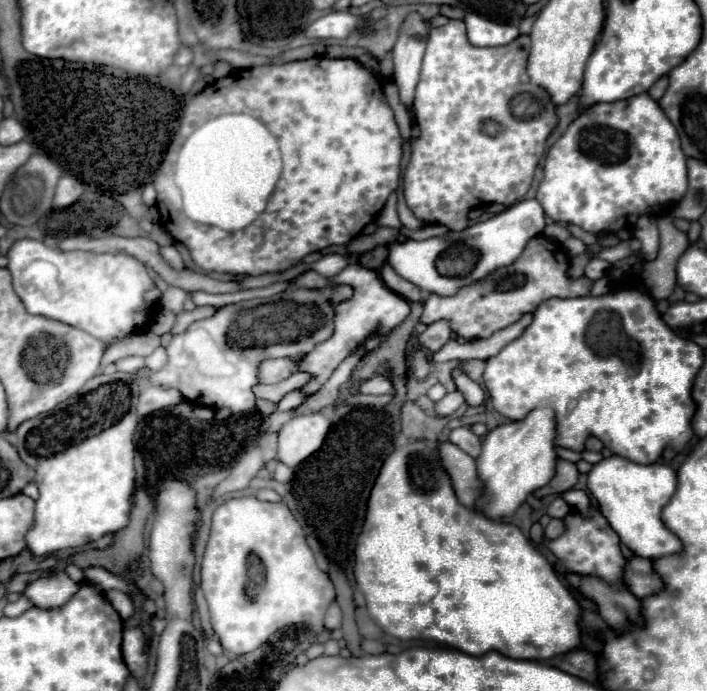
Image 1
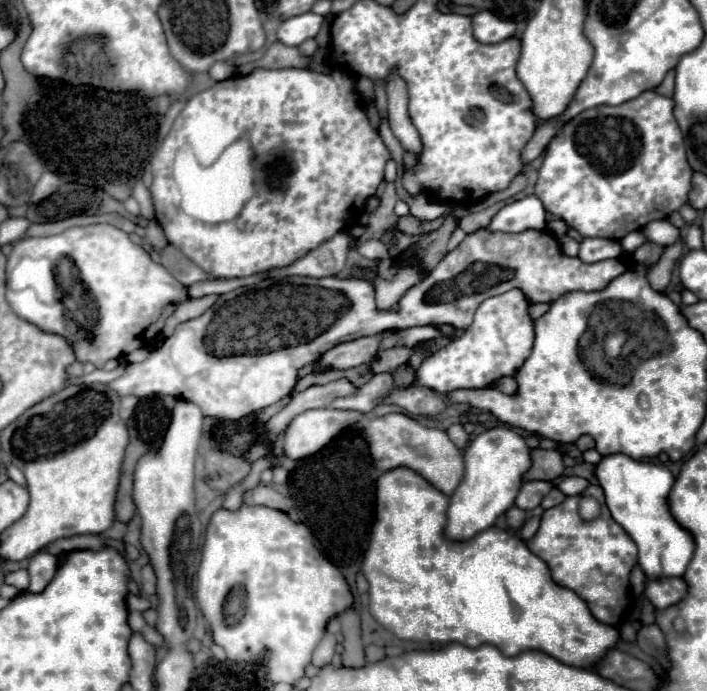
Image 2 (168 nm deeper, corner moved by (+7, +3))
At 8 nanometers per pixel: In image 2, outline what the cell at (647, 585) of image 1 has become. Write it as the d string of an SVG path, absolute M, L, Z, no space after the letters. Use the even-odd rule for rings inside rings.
M681 577L671 579L647 579L645 595L655 605L657 611L663 611L679 603L687 595L687 583Z

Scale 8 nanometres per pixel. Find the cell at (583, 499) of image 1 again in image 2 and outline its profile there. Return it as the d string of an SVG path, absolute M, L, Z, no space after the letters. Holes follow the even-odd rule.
M563 477L557 487L559 487L565 495L581 495L587 485L589 485L589 481L583 479L583 477Z

